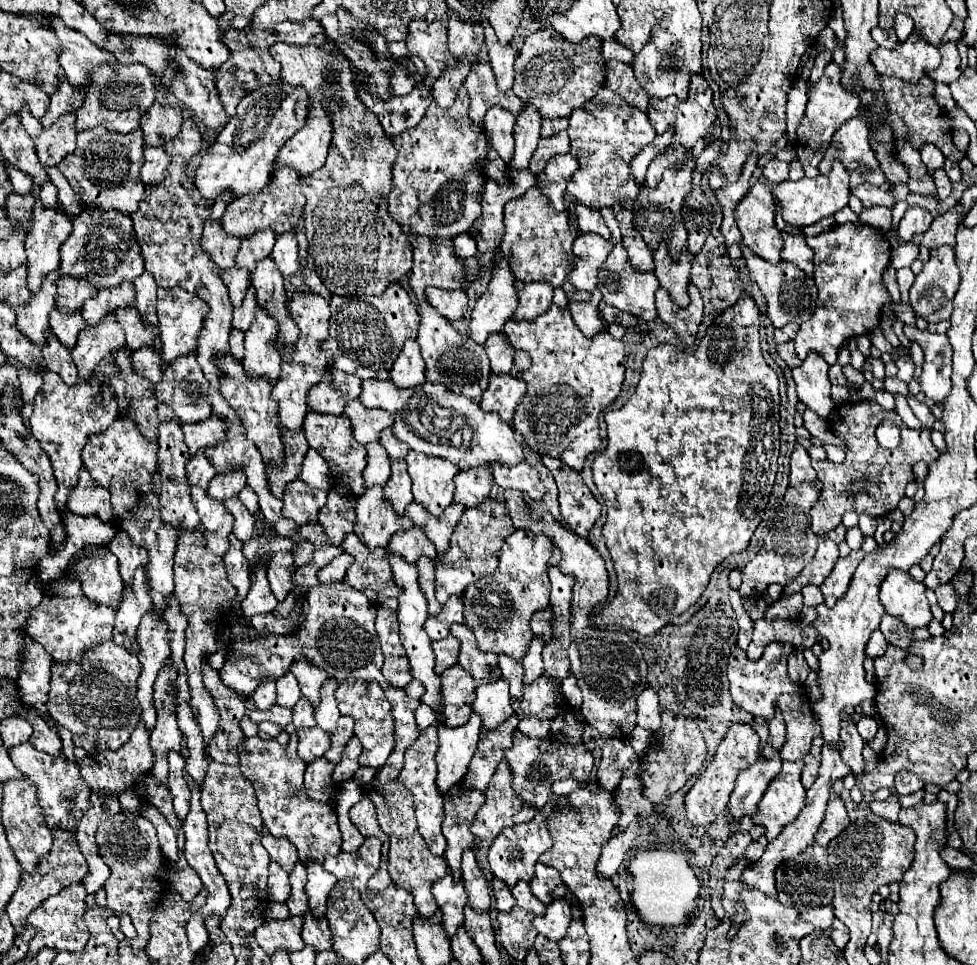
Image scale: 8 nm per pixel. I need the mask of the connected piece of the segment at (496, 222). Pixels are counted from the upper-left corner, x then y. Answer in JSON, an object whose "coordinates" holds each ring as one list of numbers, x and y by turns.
{"coordinates":[[525,169,525,173,521,171,515,173,513,183,509,185,501,185,493,179,485,181,485,189,481,195,481,217,477,217,477,221,469,229,469,235,473,235,479,253,495,251,501,245,505,233,503,225,505,203,509,199,521,197,533,185,535,185,535,175,529,169]]}

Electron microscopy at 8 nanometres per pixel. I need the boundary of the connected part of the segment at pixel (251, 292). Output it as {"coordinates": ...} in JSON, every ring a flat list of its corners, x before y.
{"coordinates":[[249,287,243,305,235,307,235,311,233,311,233,329,247,331,249,325,253,323,255,313,257,313,257,295,255,295,255,289]]}

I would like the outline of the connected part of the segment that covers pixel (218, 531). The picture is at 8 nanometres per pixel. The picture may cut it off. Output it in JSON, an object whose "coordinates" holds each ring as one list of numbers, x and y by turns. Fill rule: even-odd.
{"coordinates":[[197,487,191,489,191,501,193,501,193,507,197,509,203,529,205,529,205,541,207,541,205,549,223,557,229,549,229,535,231,535,231,527,233,527,231,513,225,509,225,505,221,501,211,499,207,495,207,491,197,489]]}

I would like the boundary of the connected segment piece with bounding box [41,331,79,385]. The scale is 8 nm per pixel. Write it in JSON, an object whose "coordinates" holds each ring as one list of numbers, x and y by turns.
{"coordinates":[[49,331,47,333,47,347,43,347,43,359,45,359,45,367,59,373,61,379,67,383,67,385,73,385,77,383,77,369,75,369,75,363,71,359,71,351,67,347,63,347,57,337]]}

